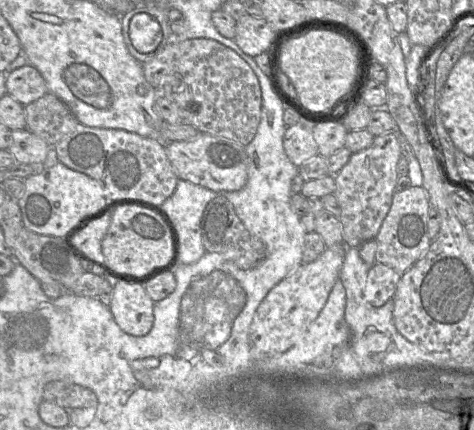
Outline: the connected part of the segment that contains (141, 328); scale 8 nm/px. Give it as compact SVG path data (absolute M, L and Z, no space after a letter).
M114 282L109 309L125 333L136 337L148 334L154 322L154 304L144 286Z

